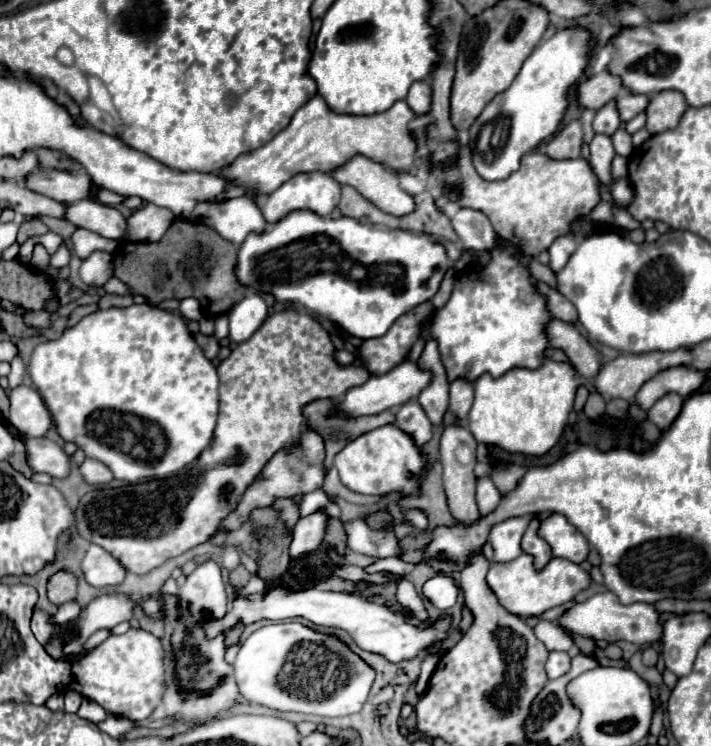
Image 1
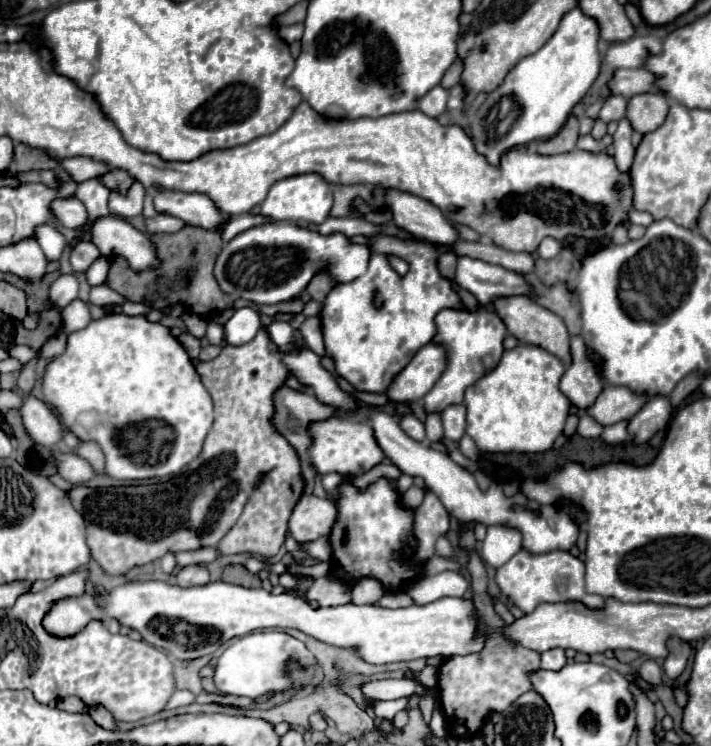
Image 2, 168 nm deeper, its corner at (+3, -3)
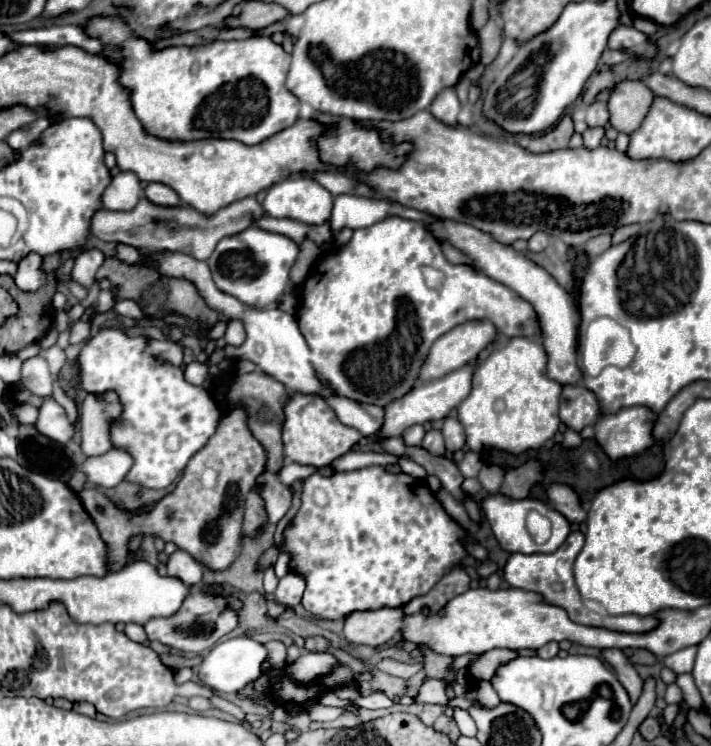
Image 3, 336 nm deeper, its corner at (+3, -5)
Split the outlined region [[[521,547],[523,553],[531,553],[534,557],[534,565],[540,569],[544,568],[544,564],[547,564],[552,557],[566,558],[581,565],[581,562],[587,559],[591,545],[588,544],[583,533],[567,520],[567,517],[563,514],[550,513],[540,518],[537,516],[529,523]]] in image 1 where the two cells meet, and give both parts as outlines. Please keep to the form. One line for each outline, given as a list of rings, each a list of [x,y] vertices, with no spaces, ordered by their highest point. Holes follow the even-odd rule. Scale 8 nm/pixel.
[[[550,513],[540,517],[536,535],[547,542],[553,557],[566,558],[580,565],[587,559],[591,545],[563,514]]]
[[[538,516],[529,523],[527,531],[522,539],[523,553],[531,553],[534,557],[534,565],[540,568],[544,568],[544,564],[547,564],[553,557],[553,553],[550,547],[548,547],[545,540],[540,539],[539,535],[536,535],[536,529],[539,528]]]

